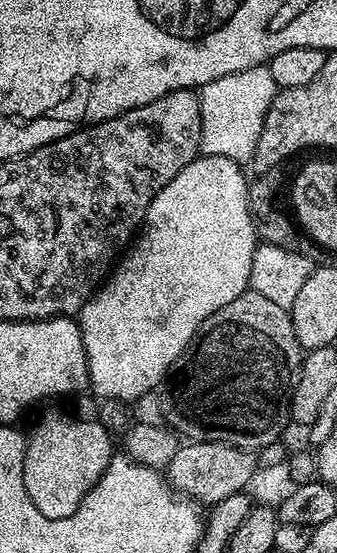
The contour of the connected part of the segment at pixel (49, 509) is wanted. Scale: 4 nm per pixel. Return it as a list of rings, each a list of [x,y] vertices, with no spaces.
[[[48,409],[25,440],[23,482],[26,493],[46,519],[69,518],[105,473],[113,456],[112,439],[102,424],[70,417],[58,409]]]

